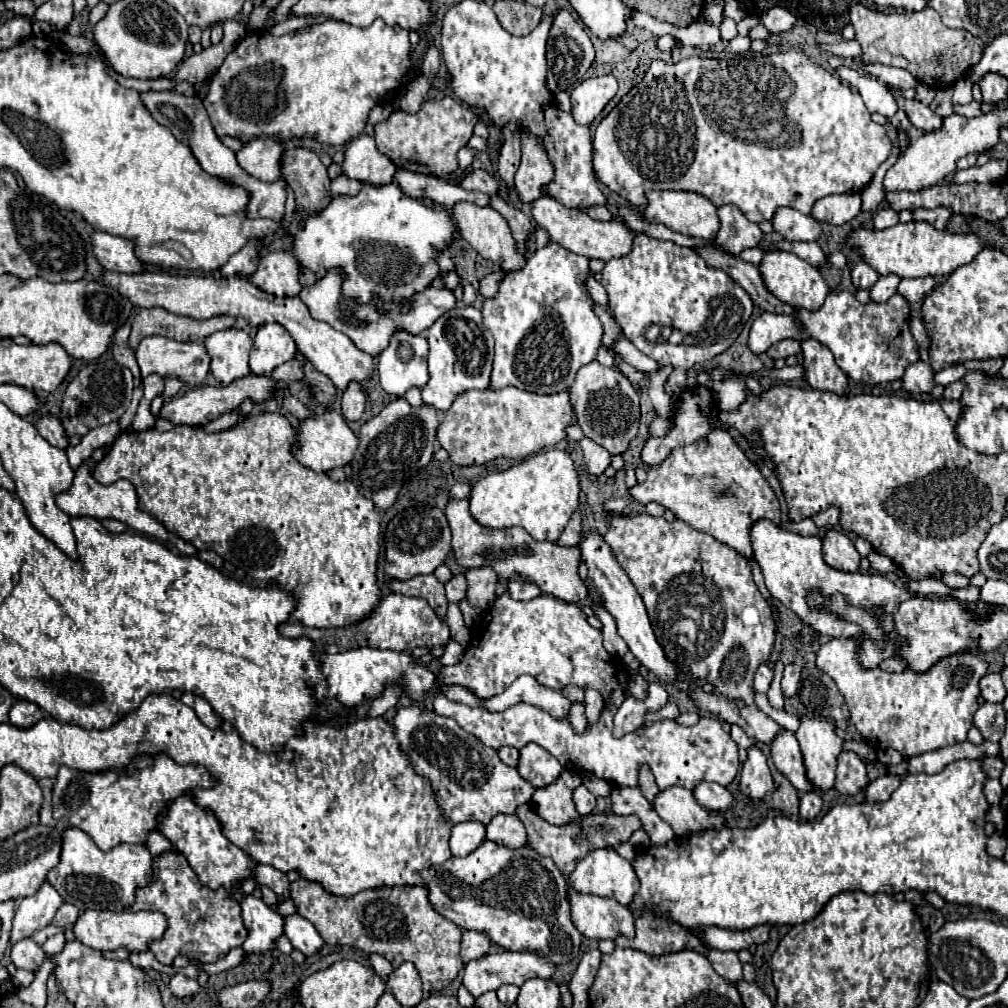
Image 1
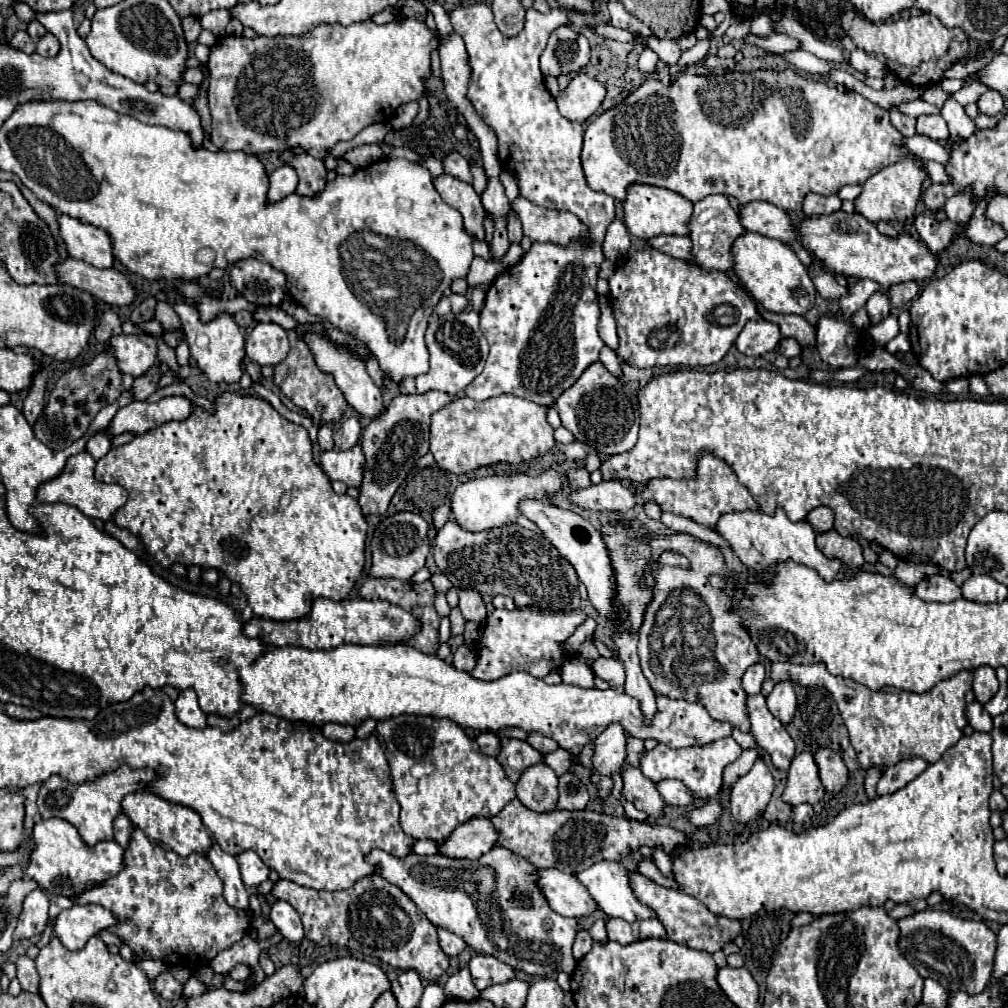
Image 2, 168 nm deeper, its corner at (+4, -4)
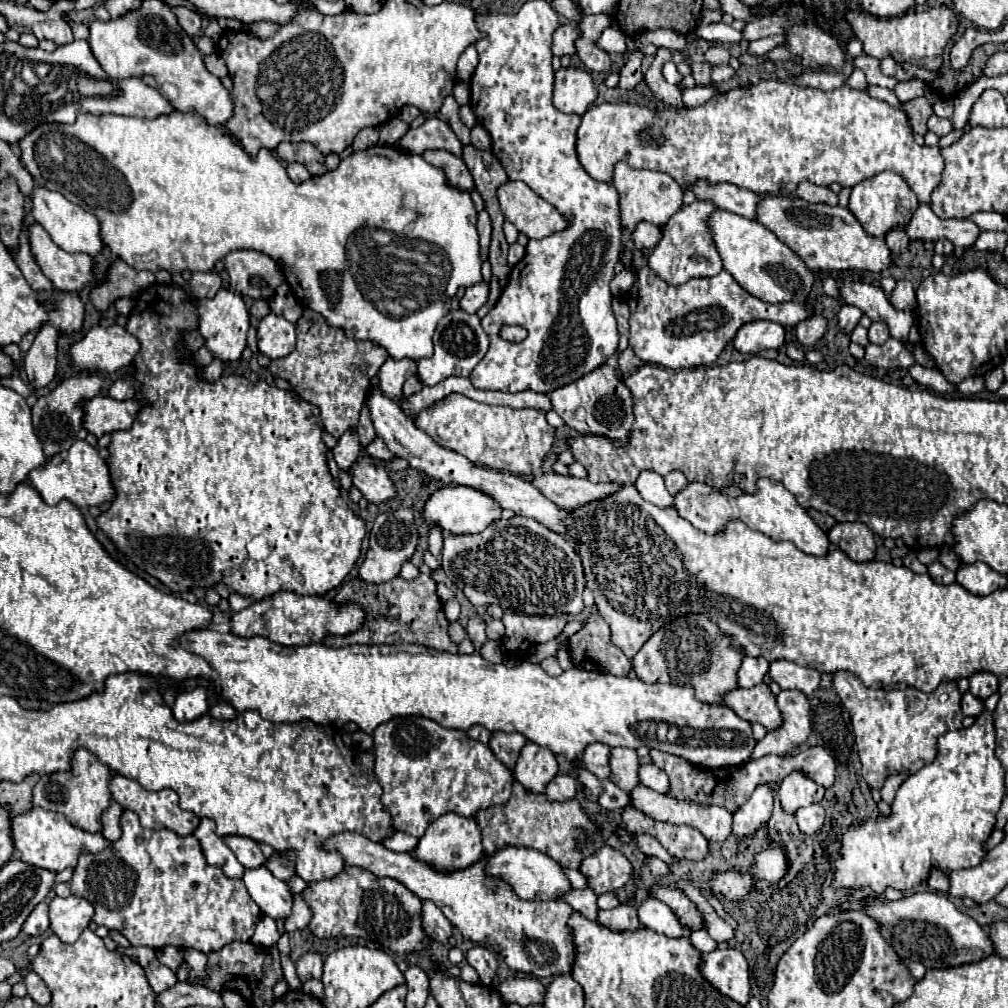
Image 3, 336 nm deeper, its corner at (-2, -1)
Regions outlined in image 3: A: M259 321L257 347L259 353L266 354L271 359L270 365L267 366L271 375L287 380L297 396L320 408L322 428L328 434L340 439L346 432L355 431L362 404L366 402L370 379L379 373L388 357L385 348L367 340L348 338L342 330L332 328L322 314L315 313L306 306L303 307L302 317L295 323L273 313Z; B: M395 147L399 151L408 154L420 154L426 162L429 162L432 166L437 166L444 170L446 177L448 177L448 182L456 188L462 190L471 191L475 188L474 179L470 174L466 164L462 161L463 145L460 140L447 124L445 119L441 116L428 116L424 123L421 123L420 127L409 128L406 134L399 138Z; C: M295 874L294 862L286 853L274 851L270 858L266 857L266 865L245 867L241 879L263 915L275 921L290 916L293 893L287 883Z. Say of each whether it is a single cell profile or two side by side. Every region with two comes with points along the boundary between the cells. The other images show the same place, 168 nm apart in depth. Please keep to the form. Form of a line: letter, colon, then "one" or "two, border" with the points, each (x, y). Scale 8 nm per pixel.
A: two, border (295, 323), (294, 333), (296, 339), (293, 348), (285, 355), (271, 359)
B: two, border (420, 154), (425, 149), (446, 149), (461, 157)
C: two, border (265, 865), (276, 877), (286, 883)

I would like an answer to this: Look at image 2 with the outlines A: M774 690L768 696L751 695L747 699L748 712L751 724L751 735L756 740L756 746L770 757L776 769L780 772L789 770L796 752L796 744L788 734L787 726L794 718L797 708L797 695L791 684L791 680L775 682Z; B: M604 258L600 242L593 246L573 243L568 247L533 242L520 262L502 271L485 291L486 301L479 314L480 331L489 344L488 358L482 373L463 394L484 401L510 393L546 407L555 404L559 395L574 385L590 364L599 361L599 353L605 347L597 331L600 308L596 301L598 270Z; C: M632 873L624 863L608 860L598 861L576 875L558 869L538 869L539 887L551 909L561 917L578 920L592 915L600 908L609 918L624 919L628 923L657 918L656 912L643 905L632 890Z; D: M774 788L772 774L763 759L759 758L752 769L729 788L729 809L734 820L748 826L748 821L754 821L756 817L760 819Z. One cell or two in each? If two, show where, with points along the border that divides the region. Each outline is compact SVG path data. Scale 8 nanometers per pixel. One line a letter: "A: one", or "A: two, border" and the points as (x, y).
A: two, border (766, 697), (767, 708), (786, 726)
B: one
C: two, border (576, 875), (577, 879), (599, 907)
D: one

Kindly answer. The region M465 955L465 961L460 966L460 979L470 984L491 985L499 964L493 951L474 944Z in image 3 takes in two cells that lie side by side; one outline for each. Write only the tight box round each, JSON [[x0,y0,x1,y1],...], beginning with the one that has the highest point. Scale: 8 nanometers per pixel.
[[464,944,499,985],[460,963,480,984]]

